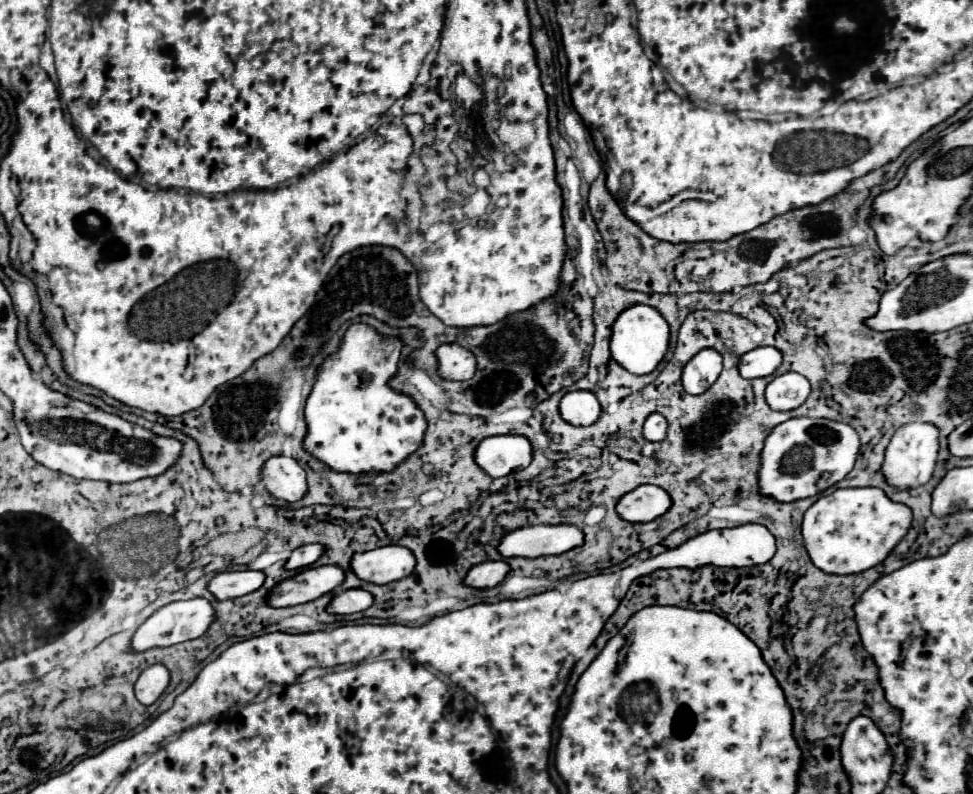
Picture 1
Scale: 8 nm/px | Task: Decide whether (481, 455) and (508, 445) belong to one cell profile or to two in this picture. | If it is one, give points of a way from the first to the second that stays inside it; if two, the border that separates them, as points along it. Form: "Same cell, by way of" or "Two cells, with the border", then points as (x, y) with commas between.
Same cell, by way of (494, 452)

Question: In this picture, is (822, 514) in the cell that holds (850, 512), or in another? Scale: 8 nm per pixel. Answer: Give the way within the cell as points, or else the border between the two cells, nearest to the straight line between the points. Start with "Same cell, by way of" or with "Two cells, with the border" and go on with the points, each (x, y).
Same cell, by way of (836, 513)

